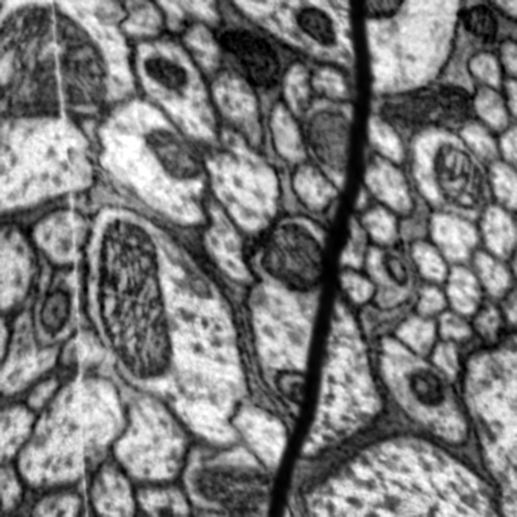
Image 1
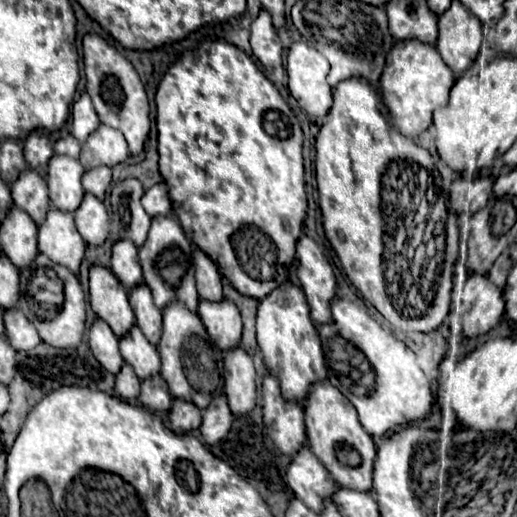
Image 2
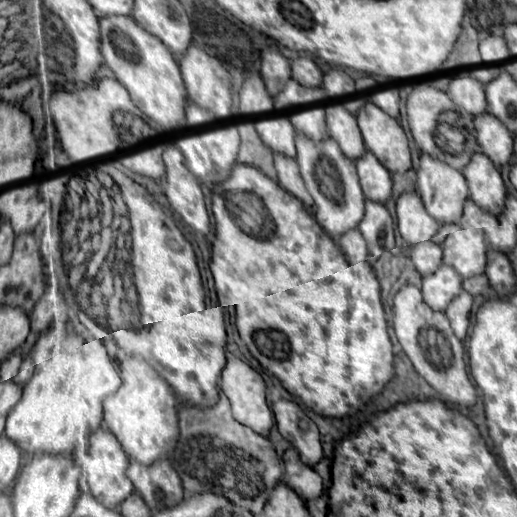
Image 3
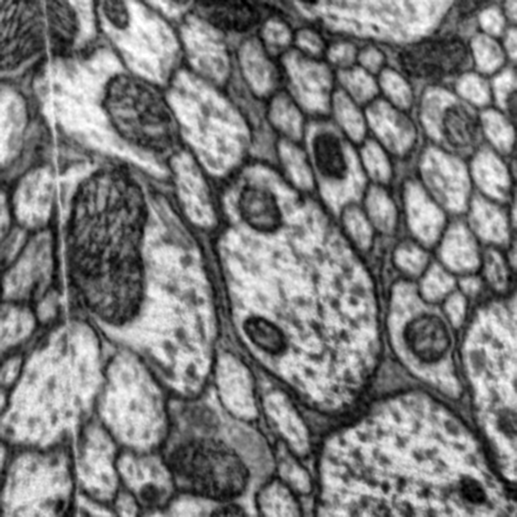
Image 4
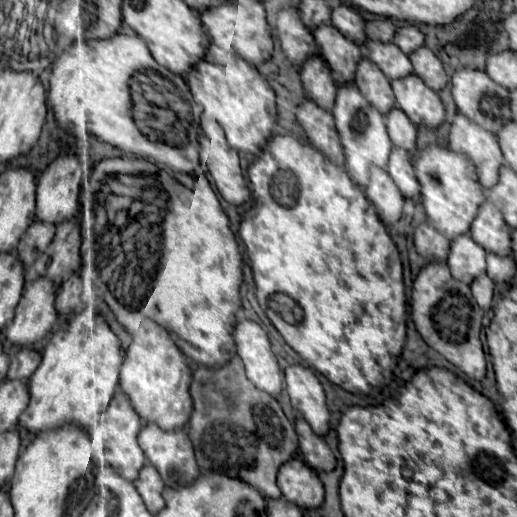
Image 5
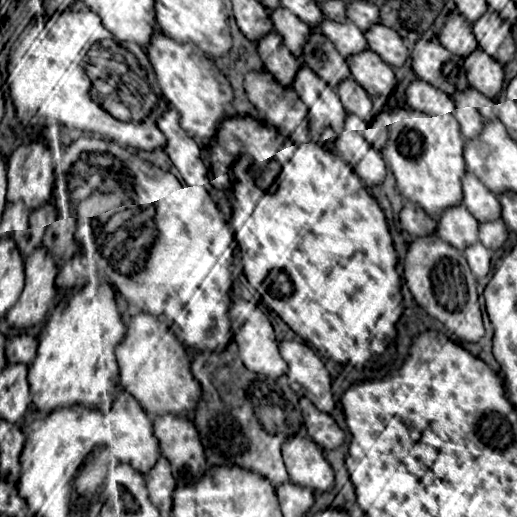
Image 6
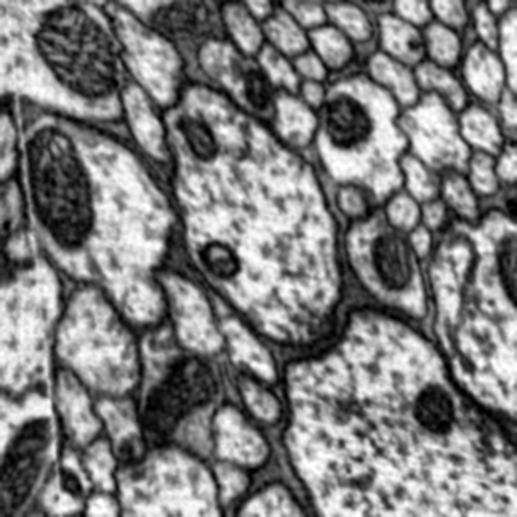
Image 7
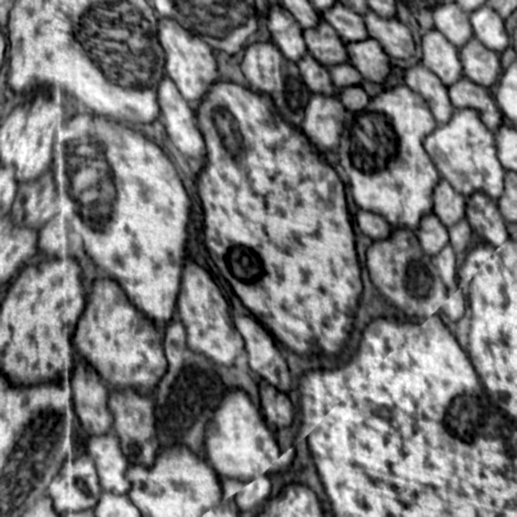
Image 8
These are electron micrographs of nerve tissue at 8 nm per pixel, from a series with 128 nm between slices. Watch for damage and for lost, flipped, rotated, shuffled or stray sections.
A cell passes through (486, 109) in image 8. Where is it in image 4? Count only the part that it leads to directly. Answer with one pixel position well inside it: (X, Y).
(491, 176)

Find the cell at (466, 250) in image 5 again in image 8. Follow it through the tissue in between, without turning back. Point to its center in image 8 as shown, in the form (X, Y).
(432, 235)

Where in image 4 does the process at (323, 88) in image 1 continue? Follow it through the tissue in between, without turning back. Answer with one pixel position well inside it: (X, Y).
(308, 40)

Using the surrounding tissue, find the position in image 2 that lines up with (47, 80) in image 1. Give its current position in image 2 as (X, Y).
(455, 449)

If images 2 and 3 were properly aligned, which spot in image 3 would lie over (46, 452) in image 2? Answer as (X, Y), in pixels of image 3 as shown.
(437, 22)

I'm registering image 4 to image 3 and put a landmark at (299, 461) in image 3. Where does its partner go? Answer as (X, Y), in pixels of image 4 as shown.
(293, 468)

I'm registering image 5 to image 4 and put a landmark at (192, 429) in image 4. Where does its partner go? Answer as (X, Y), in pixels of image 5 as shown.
(218, 417)

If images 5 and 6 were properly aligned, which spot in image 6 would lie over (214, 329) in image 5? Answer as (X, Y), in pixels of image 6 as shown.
(215, 331)

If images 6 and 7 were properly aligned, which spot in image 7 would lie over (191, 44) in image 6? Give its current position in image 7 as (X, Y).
(157, 31)

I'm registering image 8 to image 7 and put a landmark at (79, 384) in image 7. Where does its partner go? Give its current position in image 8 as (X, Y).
(98, 393)

